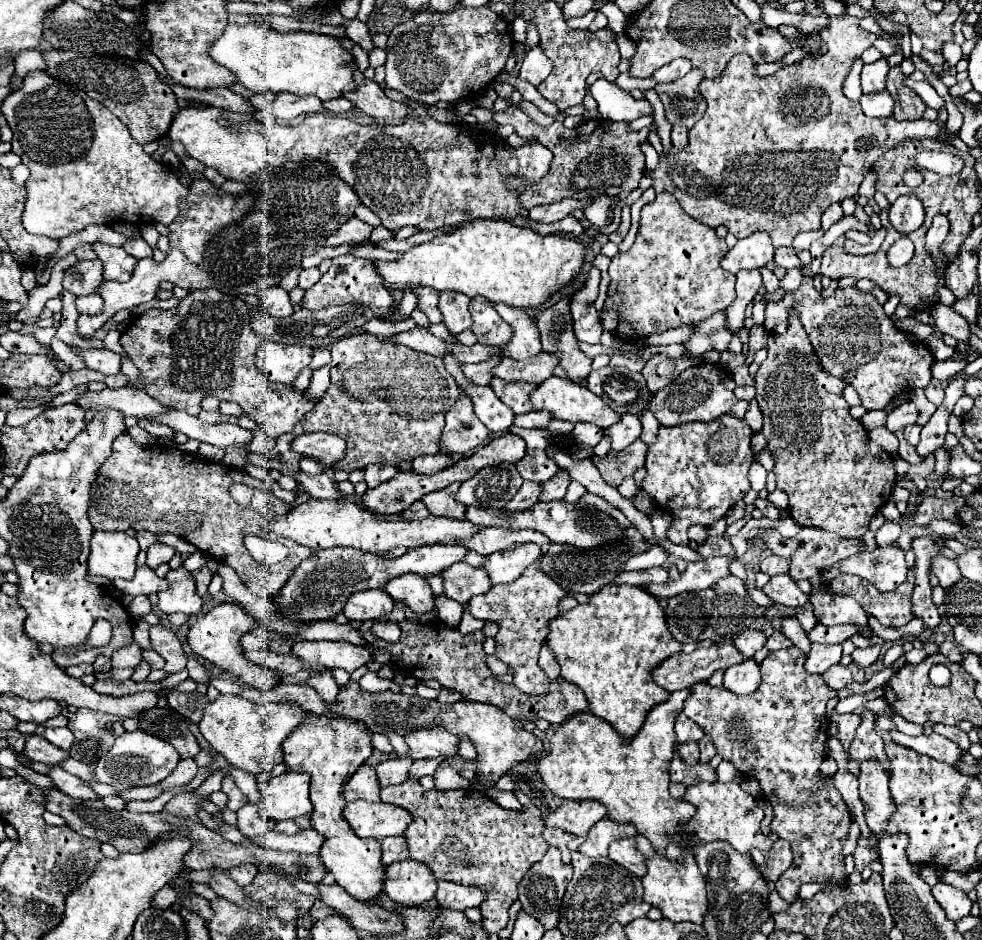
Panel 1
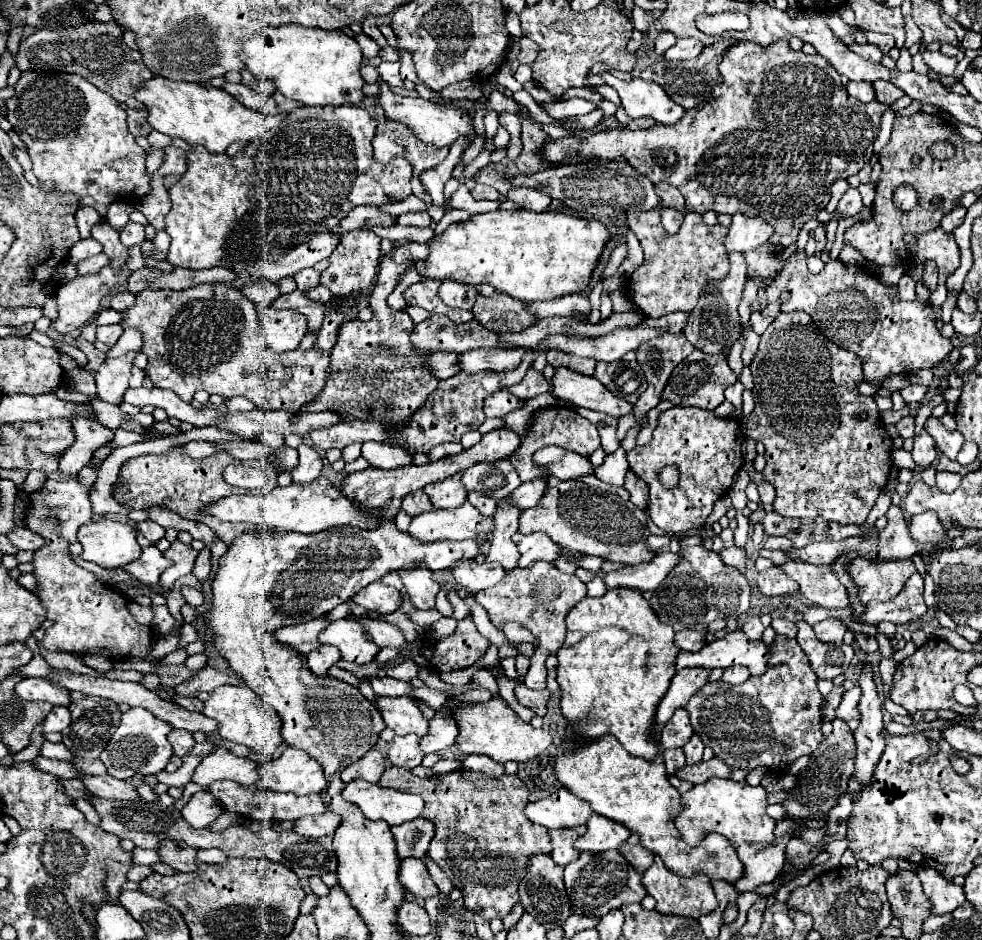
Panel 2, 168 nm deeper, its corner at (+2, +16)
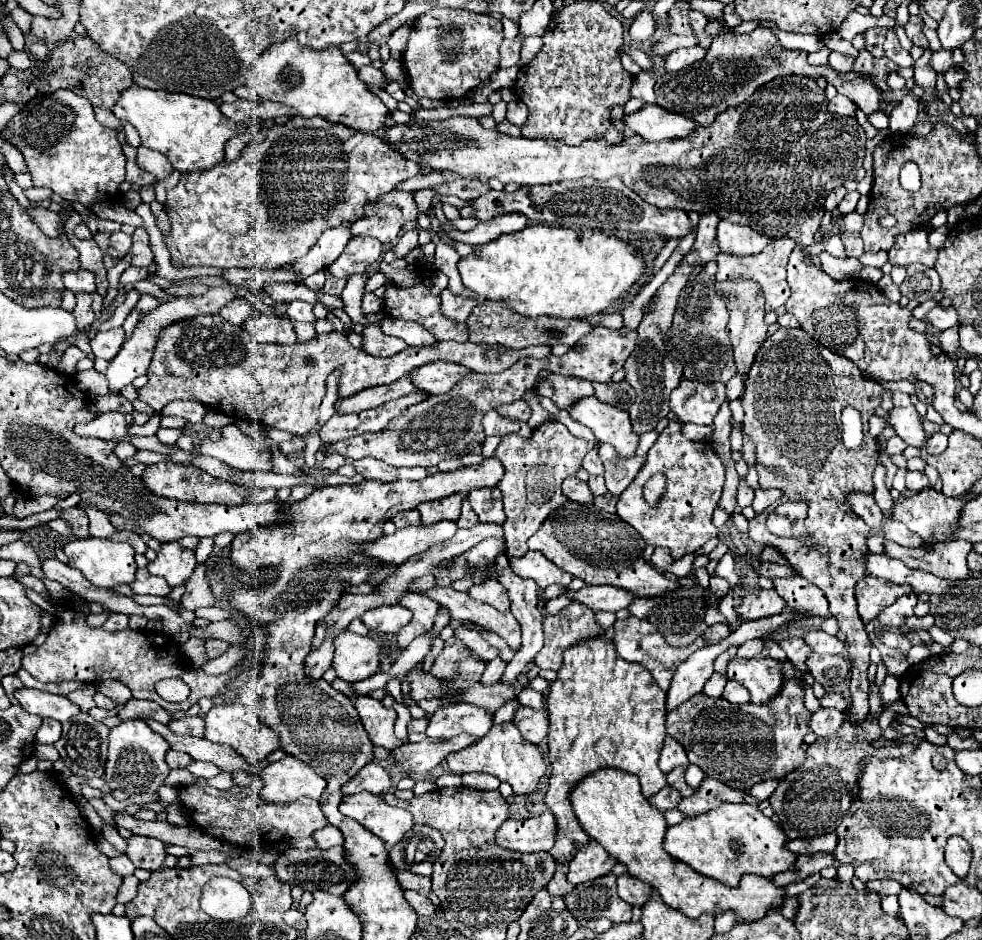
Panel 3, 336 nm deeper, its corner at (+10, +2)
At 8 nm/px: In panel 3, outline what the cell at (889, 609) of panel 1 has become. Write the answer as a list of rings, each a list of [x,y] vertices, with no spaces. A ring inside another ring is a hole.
[[[867,574],[855,586],[855,598],[857,598],[857,606],[859,606],[859,616],[863,618],[863,622],[871,622],[873,618],[877,618],[877,614],[885,606],[893,604],[899,596],[911,594],[911,592],[913,592],[911,586],[893,584],[889,580],[873,578],[873,574]]]

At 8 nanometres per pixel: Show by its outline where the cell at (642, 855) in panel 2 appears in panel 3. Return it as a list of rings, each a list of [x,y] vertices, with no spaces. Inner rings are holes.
[[[621,874],[617,878],[617,890],[619,890],[619,896],[633,906],[643,906],[651,896],[651,886],[629,874]]]

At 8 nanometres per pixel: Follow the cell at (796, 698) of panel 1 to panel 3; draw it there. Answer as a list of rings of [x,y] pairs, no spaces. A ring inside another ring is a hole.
[[[789,660],[781,664],[785,678],[785,682],[781,682],[781,694],[765,706],[753,702],[733,706],[723,698],[699,693],[667,714],[667,734],[685,746],[691,764],[699,766],[707,776],[725,782],[729,788],[739,790],[749,790],[753,784],[767,778],[785,778],[789,772],[803,766],[809,748],[803,738],[809,734],[809,718],[813,712],[803,704],[803,672]]]

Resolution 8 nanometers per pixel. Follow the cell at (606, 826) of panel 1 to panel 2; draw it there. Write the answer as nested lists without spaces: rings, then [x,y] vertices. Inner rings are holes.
[[[591,814],[589,820],[587,820],[587,834],[577,838],[575,850],[591,852],[591,854],[599,854],[599,852],[605,852],[605,850],[615,850],[629,836],[631,836],[631,832],[625,832],[625,828],[621,828],[621,824],[611,824],[603,816]]]

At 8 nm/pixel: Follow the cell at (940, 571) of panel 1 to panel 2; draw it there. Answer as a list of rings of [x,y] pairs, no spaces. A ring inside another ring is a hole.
[[[923,512],[917,516],[911,516],[911,526],[909,532],[913,536],[913,540],[917,542],[941,542],[947,538],[947,532],[943,528],[943,524],[937,520],[935,512]]]

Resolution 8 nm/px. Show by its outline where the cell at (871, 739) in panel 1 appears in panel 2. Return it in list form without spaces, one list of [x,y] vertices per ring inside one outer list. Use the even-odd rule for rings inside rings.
[[[857,686],[851,688],[851,690],[847,690],[847,692],[843,694],[841,704],[839,704],[837,710],[835,710],[835,718],[845,720],[851,730],[857,728],[857,708],[855,708],[855,706],[857,706],[859,696],[861,696],[861,690],[859,690]]]

